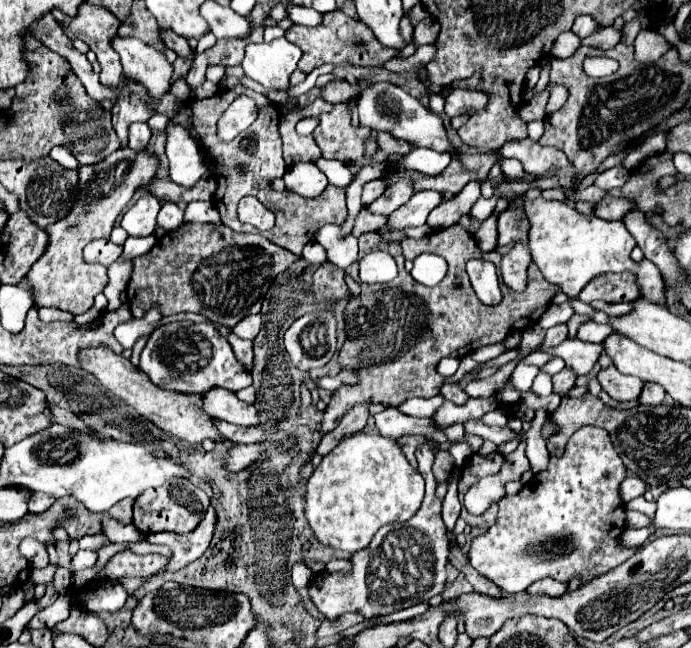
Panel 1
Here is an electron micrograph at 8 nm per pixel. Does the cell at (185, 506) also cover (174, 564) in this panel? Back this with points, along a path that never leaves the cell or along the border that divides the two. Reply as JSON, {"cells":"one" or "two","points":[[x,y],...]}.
{"cells":"two","points":[[146,535],[158,532],[175,532],[176,534],[193,532],[203,520],[207,509],[211,505]]}

